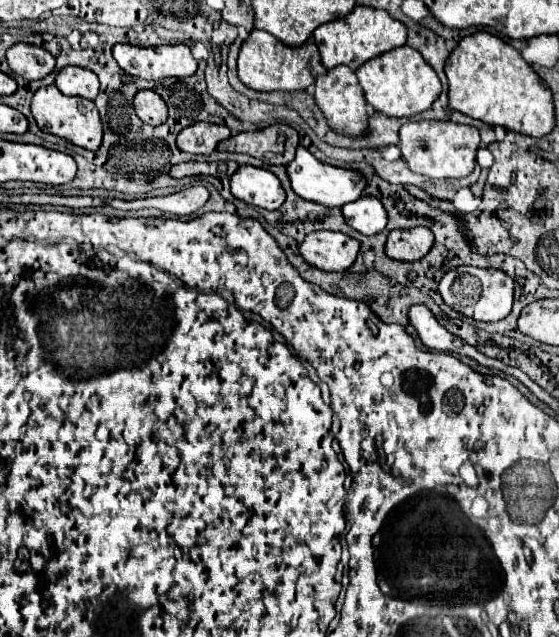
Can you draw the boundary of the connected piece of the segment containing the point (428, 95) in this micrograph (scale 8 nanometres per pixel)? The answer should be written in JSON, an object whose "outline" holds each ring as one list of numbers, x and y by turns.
{"outline":[[397,47,393,51,387,51,365,65,361,65,357,71,359,85,365,93,365,101,383,115,389,117,413,117,423,111,427,111,433,101,441,93,441,81,437,73,425,63,421,53,413,47]]}

